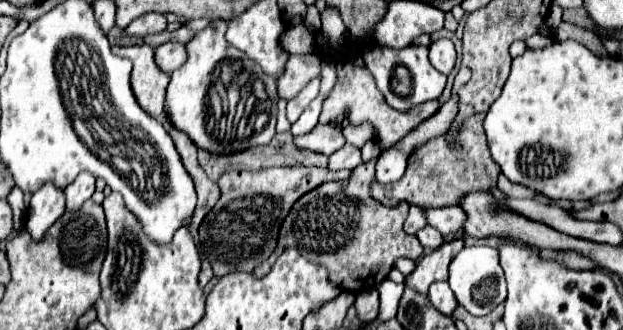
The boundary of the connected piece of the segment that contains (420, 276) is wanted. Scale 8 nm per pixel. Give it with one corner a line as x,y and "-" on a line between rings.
457,238
457,240
441,244
437,250
433,250
431,254
427,254
419,260
415,272
411,276
407,276
405,284
409,288
415,288
417,292
427,294
427,290
433,282
447,280
447,268
451,264
451,260
457,256
457,252
463,250
463,246
465,246
465,238

